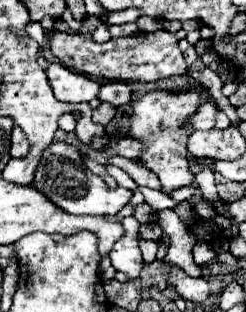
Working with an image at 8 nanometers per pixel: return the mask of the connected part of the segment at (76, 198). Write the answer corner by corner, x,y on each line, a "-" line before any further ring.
51,142
47,150
43,150
43,158
37,166
33,184
41,194
47,194
55,206
67,210
67,214
117,214
133,196
131,190
115,188
111,190
101,176
93,174
81,160
79,148
65,142

